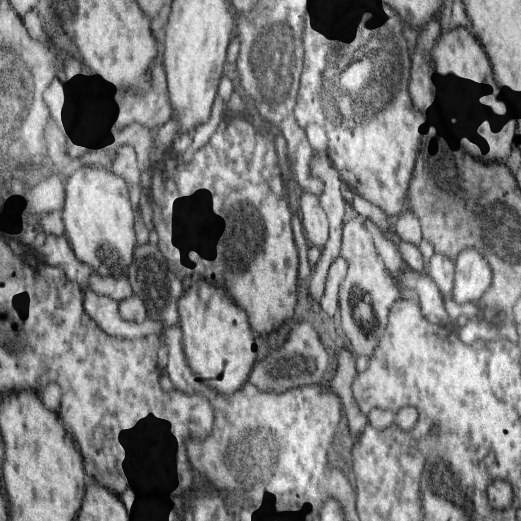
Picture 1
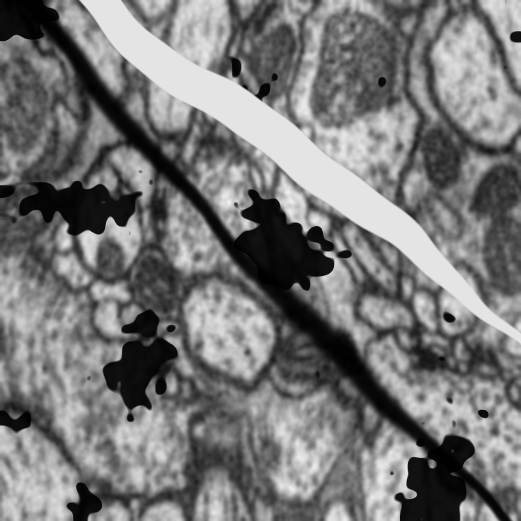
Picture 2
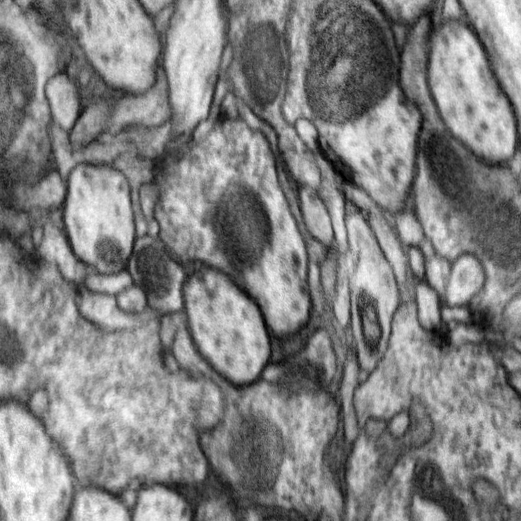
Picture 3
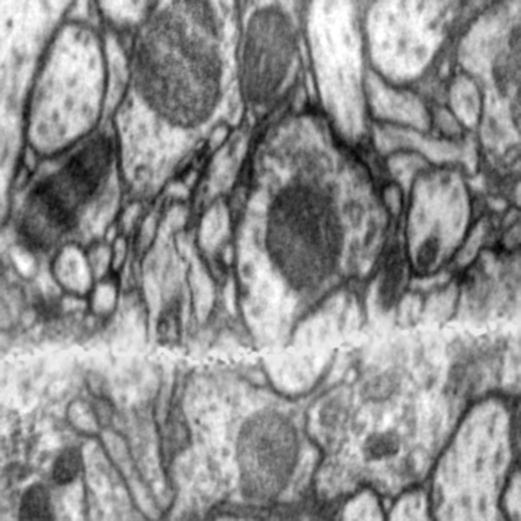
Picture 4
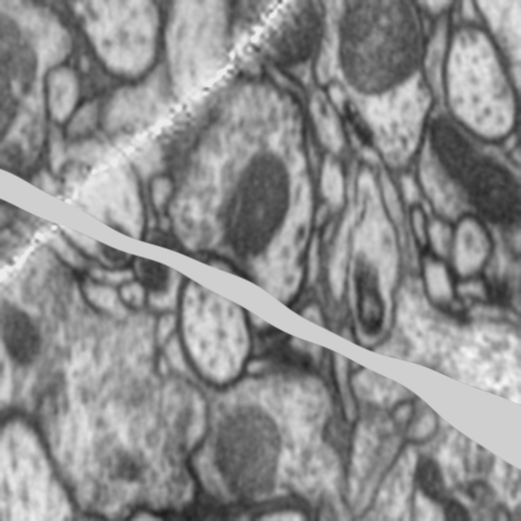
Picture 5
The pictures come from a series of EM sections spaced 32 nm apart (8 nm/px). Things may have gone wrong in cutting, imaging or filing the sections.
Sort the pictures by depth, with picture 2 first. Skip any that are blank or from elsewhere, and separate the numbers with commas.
2, 1, 3, 5, 4

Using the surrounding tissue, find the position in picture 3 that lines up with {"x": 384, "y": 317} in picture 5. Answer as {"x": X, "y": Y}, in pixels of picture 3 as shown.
{"x": 382, "y": 341}

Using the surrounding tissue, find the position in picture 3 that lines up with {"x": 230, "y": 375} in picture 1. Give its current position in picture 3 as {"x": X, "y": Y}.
{"x": 244, "y": 368}

